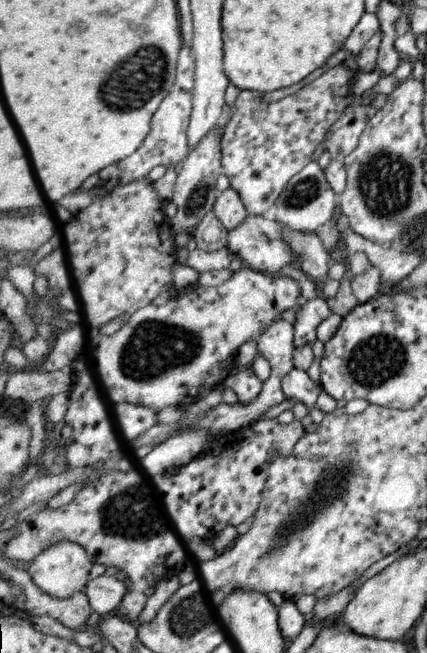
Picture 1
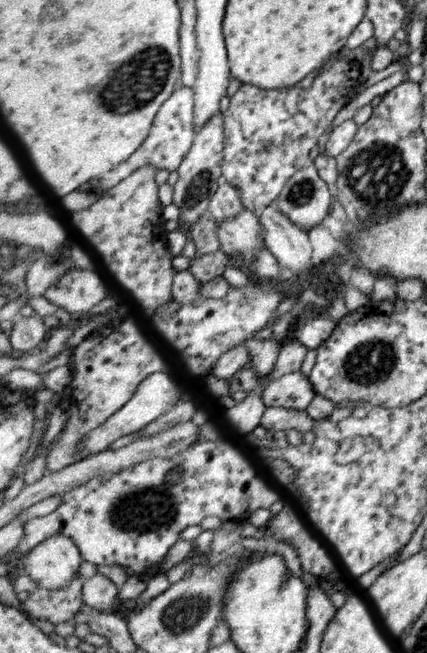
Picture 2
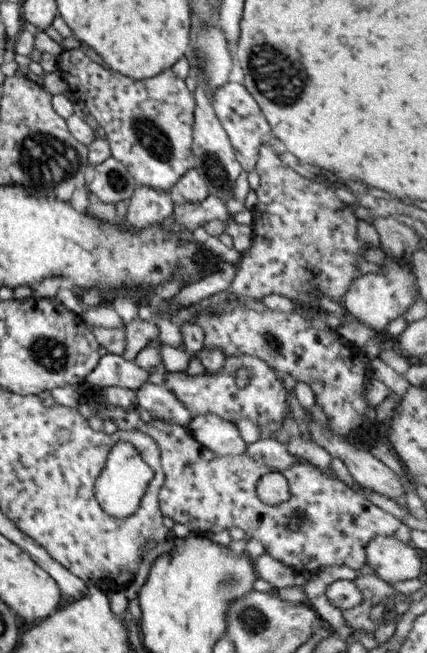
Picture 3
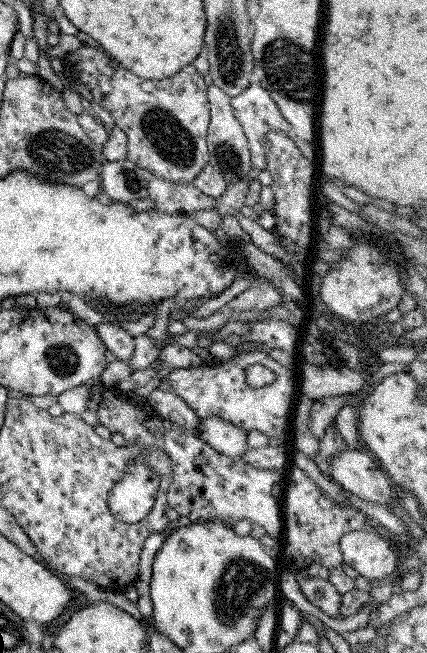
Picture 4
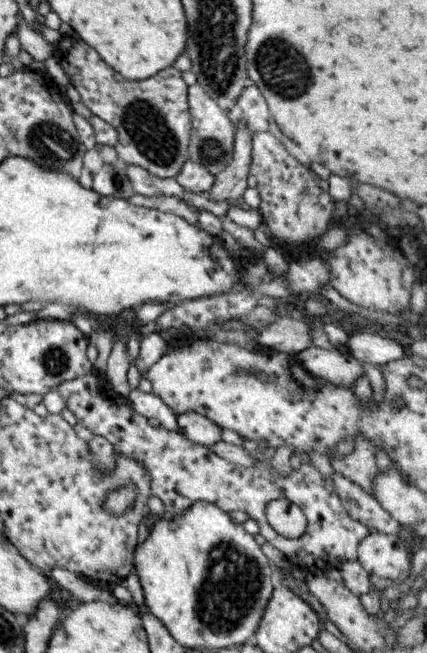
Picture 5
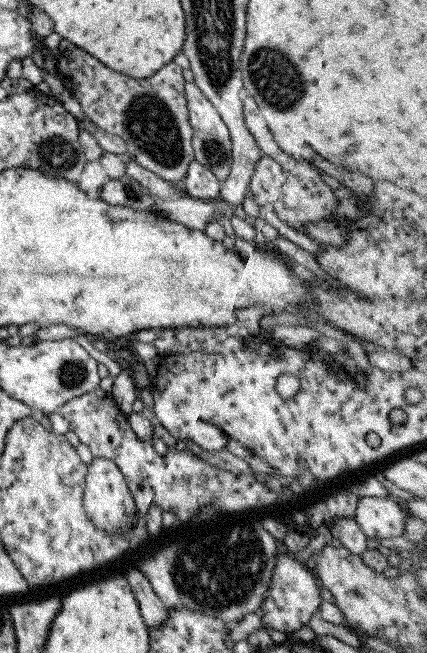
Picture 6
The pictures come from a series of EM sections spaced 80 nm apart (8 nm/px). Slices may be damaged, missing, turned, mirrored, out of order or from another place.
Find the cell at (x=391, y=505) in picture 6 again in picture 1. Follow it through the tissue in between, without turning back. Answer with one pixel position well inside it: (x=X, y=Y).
(x=63, y=569)

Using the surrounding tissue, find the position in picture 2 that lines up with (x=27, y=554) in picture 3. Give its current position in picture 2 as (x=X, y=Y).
(x=384, y=576)

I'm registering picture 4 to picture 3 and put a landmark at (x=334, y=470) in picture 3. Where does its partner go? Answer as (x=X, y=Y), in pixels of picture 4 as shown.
(x=310, y=465)

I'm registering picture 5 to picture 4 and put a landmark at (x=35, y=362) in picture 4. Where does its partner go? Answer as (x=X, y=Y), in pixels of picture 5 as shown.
(x=25, y=364)

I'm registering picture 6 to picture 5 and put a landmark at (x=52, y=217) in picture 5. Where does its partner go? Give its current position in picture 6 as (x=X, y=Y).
(x=51, y=234)

